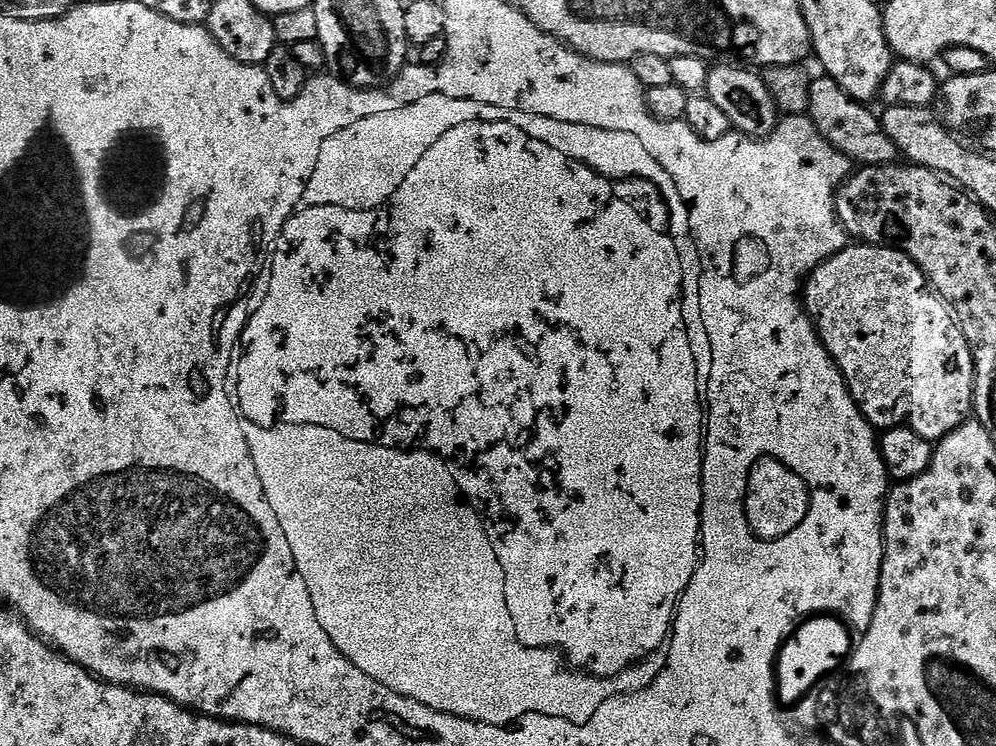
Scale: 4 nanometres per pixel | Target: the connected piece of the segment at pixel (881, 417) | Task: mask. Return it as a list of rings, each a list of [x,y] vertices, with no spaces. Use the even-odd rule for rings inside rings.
[[[863,242],[853,243],[843,248],[838,254],[834,254],[828,260],[821,262],[813,268],[802,288],[802,296],[809,305],[816,307],[814,311],[814,323],[819,331],[820,340],[823,341],[836,367],[844,375],[844,381],[852,391],[852,396],[860,405],[860,410],[868,423],[876,430],[887,430],[890,428],[913,428],[922,438],[933,442],[939,442],[945,436],[949,436],[954,430],[958,430],[963,424],[969,423],[974,412],[974,401],[976,399],[976,358],[974,349],[964,336],[964,329],[960,327],[951,307],[945,304],[924,278],[924,272],[912,259],[891,246],[878,244],[865,244]]]

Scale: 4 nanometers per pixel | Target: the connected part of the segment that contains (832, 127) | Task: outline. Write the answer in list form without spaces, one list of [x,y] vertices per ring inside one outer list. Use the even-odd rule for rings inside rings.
[[[827,74],[817,75],[810,86],[810,106],[807,115],[822,135],[860,166],[895,164],[898,160],[896,144],[884,129],[881,117],[871,112],[867,103],[855,100],[838,82]]]

